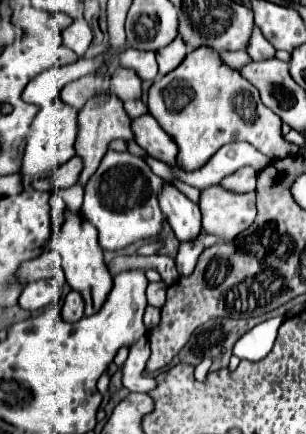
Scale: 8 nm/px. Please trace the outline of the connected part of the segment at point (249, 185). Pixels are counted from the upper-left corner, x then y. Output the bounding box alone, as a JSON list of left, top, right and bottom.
[222,167,256,193]

